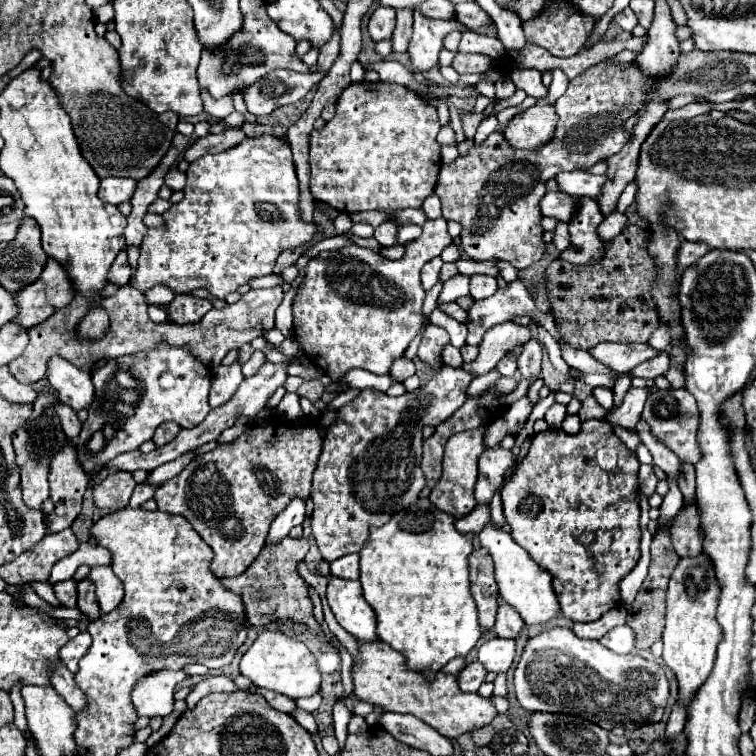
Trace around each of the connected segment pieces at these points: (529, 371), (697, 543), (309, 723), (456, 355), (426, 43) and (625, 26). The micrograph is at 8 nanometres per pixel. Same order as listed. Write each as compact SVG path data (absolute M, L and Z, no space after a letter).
M530 340L524 344L524 352L518 358L518 370L530 384L538 380L540 374L540 360L542 360L542 346L538 340Z
M686 506L676 516L672 532L672 546L680 558L698 556L702 552L702 540L698 540L698 514L694 506Z
M294 710L292 712L292 716L296 718L296 722L298 724L302 724L308 732L310 732L310 736L316 736L318 734L318 728L316 728L316 722L314 722L314 718L312 718L312 714L308 714L308 712L304 712L304 710Z
M446 344L444 350L442 350L442 360L446 366L452 366L452 368L460 368L462 366L462 354L458 348L454 348L452 344Z
M418 8L414 10L414 32L410 40L410 62L416 70L430 70L438 62L444 36L452 31L470 30L457 21L430 20Z
M624 8L622 12L618 12L612 22L616 22L622 30L628 30L628 32L632 32L632 28L638 24L638 20L630 8Z

